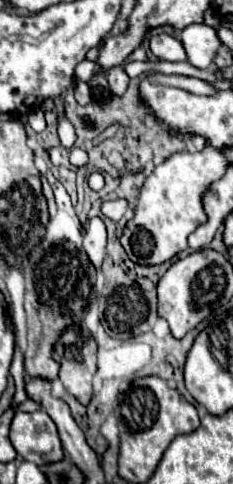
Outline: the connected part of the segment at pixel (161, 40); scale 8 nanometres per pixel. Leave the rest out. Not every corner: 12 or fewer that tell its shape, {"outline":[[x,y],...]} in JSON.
{"outline":[[152,36],[150,50],[158,60],[184,62],[176,36]]}

